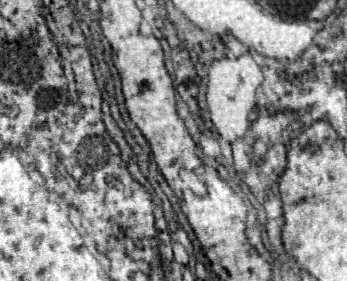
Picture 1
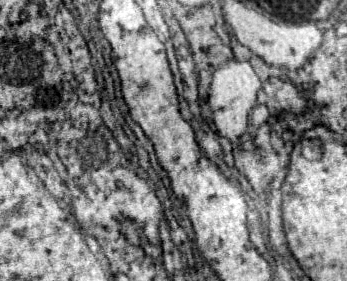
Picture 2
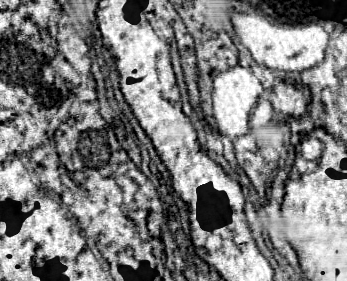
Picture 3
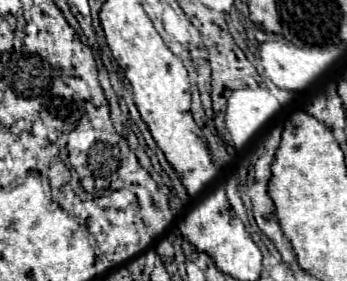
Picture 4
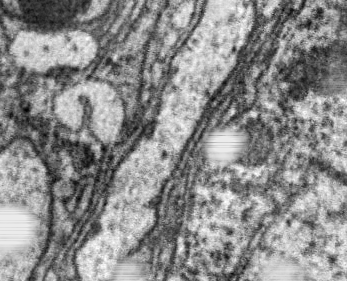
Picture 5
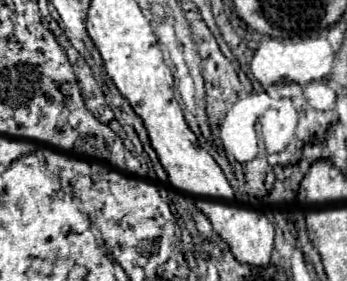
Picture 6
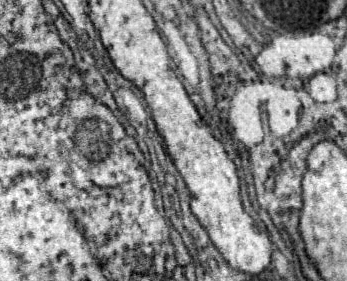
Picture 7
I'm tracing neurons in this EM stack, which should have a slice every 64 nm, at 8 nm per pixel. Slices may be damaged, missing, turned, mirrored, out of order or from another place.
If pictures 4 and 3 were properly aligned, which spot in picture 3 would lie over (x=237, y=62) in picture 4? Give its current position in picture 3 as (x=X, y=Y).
(x=222, y=45)

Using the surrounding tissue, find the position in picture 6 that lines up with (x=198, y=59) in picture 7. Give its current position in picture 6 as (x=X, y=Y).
(x=195, y=74)

